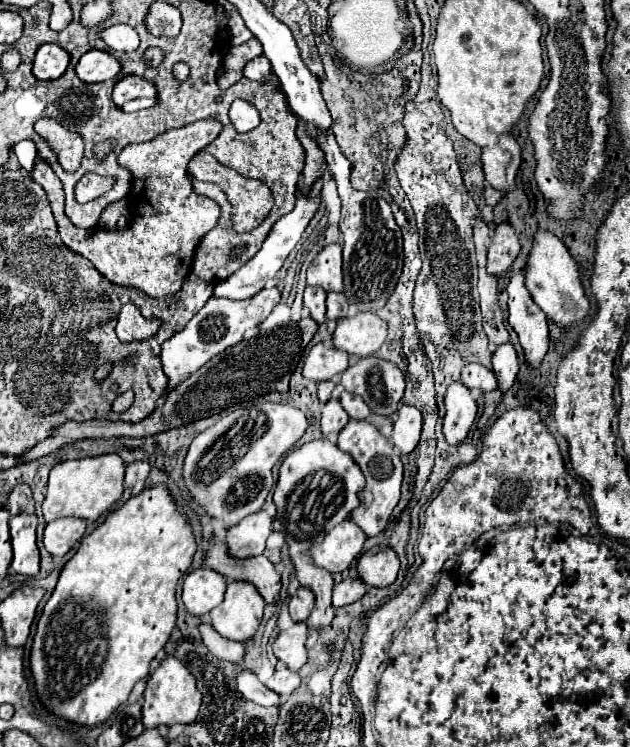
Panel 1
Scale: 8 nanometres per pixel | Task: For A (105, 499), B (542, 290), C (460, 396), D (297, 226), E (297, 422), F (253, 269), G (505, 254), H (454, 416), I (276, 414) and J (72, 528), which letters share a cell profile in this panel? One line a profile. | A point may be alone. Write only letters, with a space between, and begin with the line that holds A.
A
B
C H
D F
E I
G
J

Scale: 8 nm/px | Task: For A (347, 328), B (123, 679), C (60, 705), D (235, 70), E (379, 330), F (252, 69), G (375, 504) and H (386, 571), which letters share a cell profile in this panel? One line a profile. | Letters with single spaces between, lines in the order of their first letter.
A E
B C
D
F
G
H

